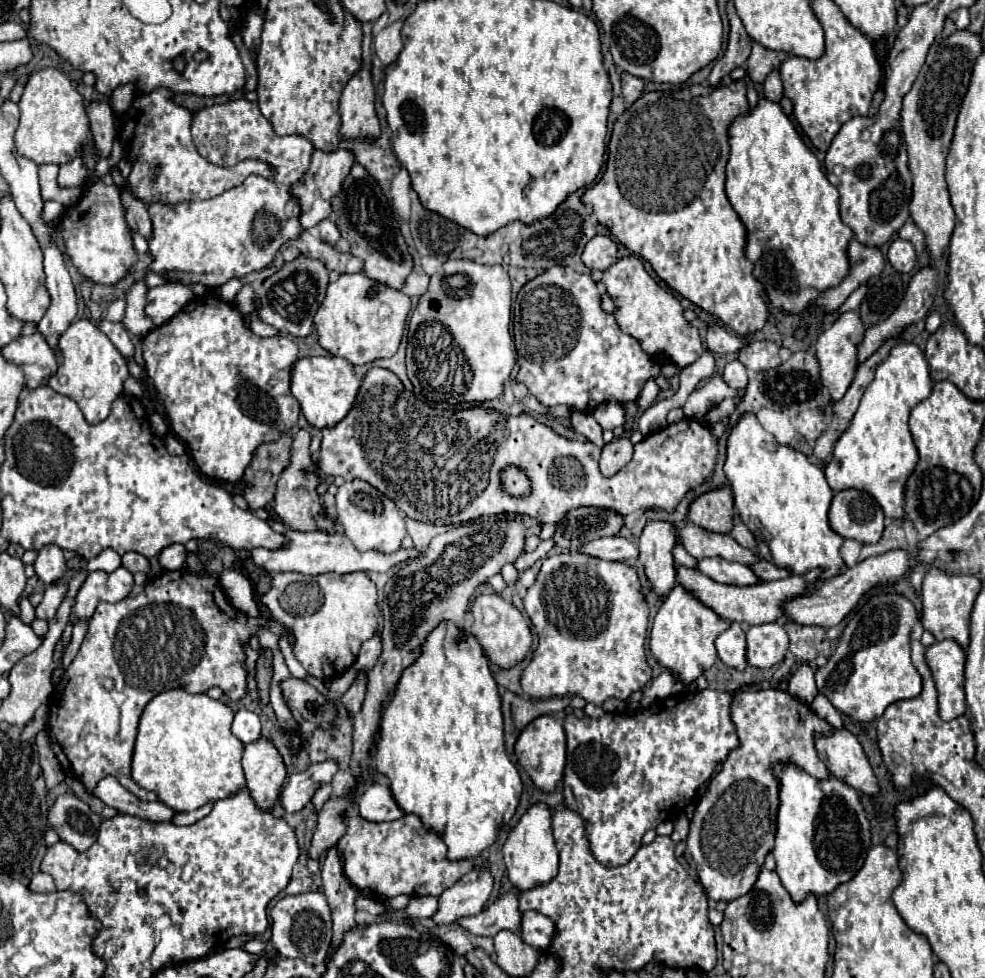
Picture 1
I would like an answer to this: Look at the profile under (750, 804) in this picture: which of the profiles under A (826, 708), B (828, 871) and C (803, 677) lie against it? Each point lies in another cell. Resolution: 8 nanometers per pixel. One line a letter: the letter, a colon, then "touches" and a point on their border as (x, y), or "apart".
A: touches (821, 717)
B: touches (779, 787)
C: touches (798, 697)

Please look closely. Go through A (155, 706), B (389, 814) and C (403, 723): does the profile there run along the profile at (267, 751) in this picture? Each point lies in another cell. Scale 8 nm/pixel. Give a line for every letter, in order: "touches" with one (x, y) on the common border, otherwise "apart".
A: touches (242, 765)
B: apart
C: apart

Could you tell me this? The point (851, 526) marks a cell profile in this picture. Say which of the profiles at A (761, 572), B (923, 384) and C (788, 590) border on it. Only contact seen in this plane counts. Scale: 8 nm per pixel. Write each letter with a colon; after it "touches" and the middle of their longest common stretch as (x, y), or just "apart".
A: apart
B: touches (868, 493)
C: apart

